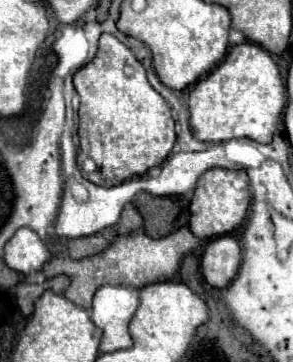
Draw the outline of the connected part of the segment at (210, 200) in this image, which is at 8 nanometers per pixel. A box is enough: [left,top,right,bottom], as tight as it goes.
[189,169,249,239]

